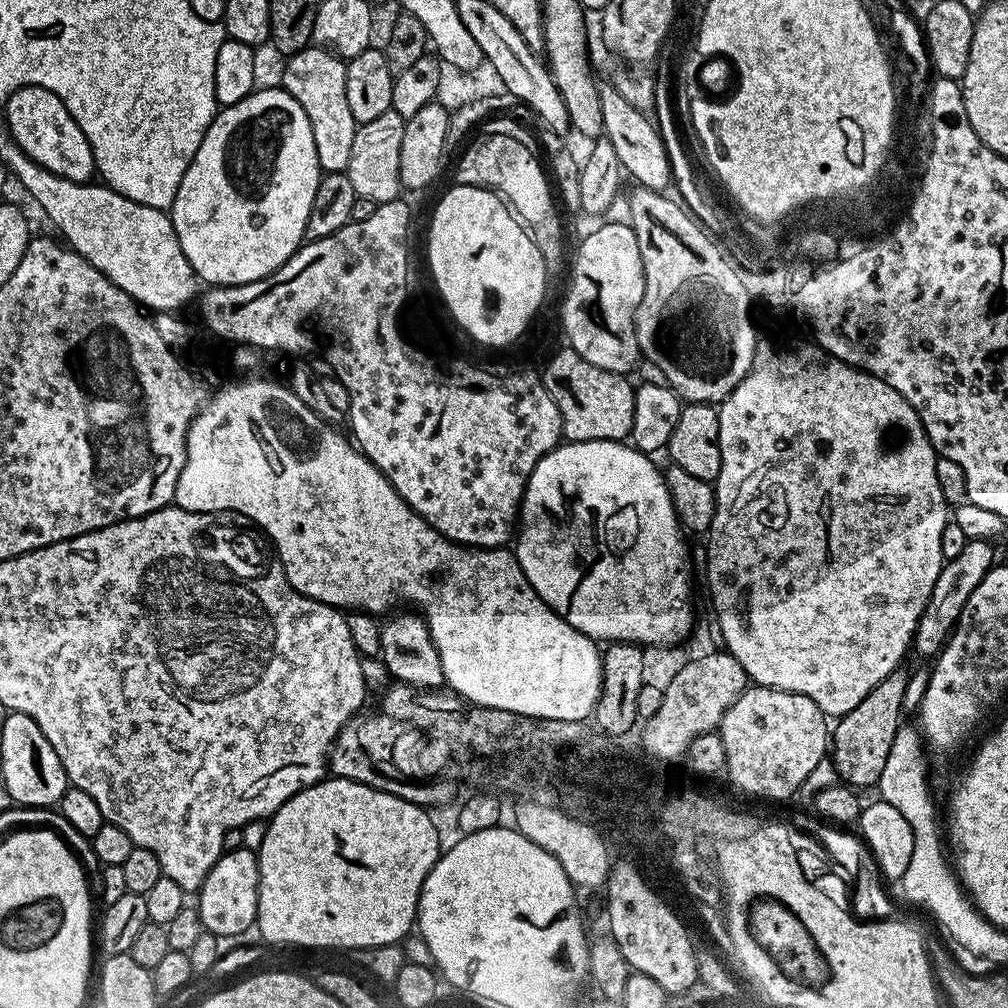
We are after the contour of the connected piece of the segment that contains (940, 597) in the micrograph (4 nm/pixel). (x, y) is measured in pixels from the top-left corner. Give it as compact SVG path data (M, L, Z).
M969 540L966 546L962 546L962 554L958 554L958 558L947 561L941 568L938 582L934 582L934 590L920 615L916 633L912 635L913 653L917 652L922 659L929 659L928 661L940 655L940 651L952 635L953 628L960 621L960 615L966 606L966 598L974 594L978 582L982 582L982 578L986 578L986 574L994 566L997 557L995 558L996 552L992 548L995 547L987 540Z

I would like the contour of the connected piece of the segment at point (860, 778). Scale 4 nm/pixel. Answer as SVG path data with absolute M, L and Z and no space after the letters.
M901 666L886 674L886 678L882 678L882 682L878 682L878 686L874 686L874 690L870 690L870 694L854 706L854 710L839 717L831 729L830 759L836 768L836 775L843 783L857 790L880 783L890 746L894 746L894 734L898 734L902 727L900 715L904 712L904 699L908 696L906 668Z

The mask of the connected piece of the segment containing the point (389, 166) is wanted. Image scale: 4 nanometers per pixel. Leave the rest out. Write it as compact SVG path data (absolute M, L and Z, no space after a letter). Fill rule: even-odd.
M391 111L374 118L374 122L359 125L354 134L354 146L350 146L350 162L348 163L348 177L354 186L357 196L372 198L376 204L385 204L397 199L401 195L400 167L398 158L402 158L402 134L405 119L398 113Z

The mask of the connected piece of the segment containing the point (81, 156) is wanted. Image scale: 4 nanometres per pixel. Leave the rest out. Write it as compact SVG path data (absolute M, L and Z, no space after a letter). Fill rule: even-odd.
M42 86L19 88L6 101L8 130L14 142L38 164L62 178L87 184L96 172L96 163L86 134L74 122L70 110L50 90Z

